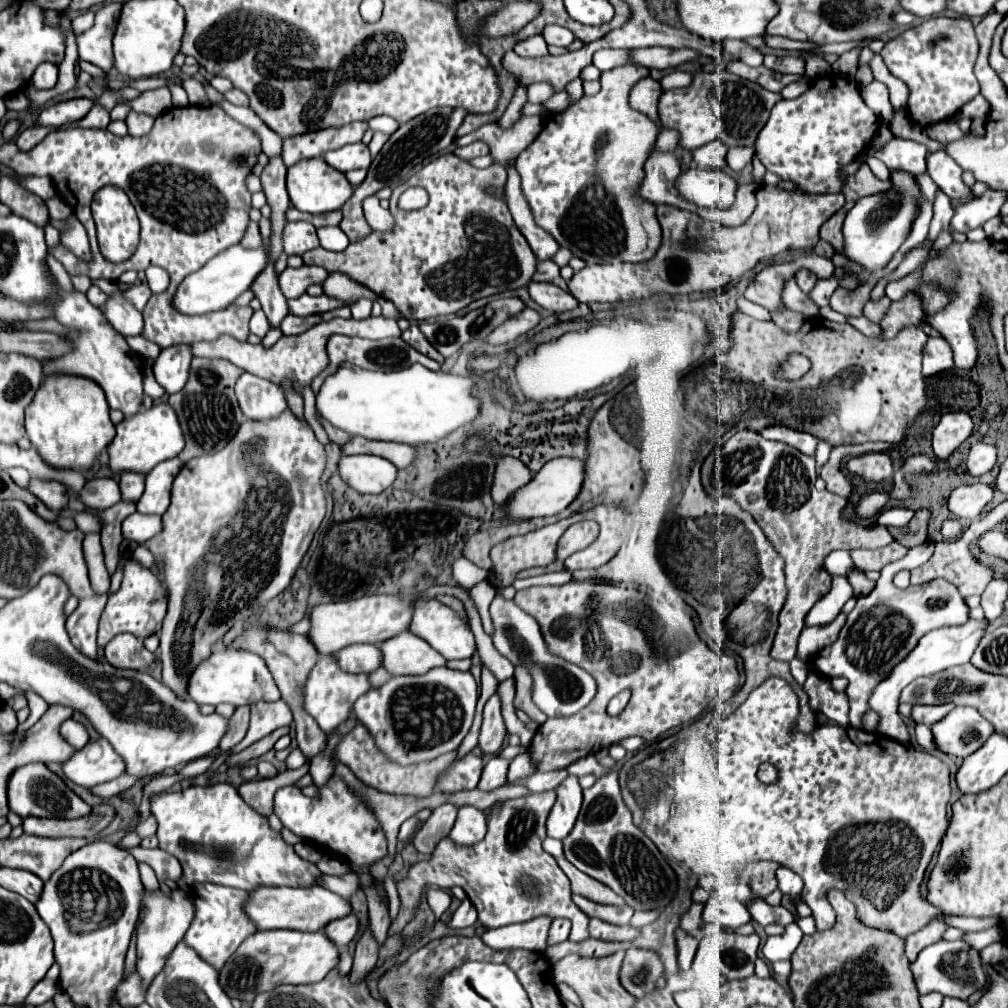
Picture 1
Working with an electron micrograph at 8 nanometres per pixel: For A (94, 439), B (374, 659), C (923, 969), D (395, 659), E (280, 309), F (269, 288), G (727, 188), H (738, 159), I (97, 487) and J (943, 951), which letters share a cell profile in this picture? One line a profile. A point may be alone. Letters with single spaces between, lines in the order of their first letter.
A
B
C J
D
E F
G
H
I

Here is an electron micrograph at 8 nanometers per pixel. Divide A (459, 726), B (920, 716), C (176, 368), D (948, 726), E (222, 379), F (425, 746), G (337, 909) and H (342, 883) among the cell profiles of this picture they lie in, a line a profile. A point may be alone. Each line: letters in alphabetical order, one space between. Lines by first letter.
A F
B
C
D
E
G
H

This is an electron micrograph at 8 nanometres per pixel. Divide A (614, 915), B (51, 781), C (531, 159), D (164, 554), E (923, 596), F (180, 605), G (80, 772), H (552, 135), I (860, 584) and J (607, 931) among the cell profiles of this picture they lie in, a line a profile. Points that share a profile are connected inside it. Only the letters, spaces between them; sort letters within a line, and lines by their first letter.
A
B
C H
D F
E
G
I
J

